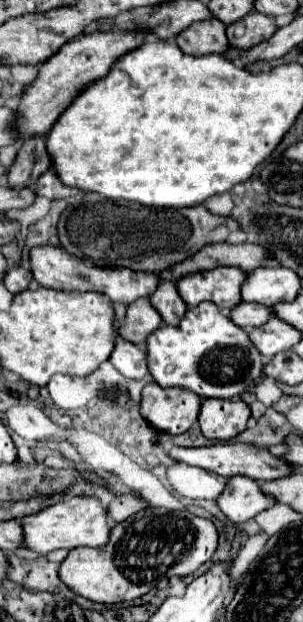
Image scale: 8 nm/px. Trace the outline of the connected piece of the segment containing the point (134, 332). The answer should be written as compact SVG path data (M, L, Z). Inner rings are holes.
M140 298L128 306L126 318L118 328L118 336L132 344L142 344L148 338L148 334L152 334L160 324L162 324L162 318L152 308L150 300Z

